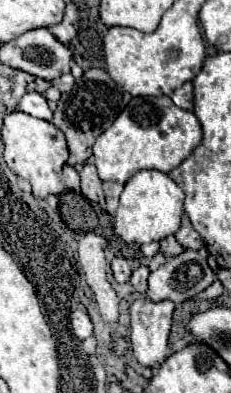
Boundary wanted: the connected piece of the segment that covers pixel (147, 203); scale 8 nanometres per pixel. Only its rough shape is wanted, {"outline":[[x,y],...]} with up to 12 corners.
{"outline":[[159,170],[123,188],[115,232],[127,244],[175,234],[183,190]]}

